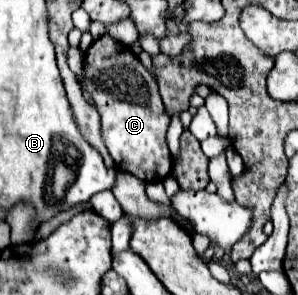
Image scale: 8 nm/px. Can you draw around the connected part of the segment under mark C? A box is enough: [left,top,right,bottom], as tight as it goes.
[80,38,172,182]

